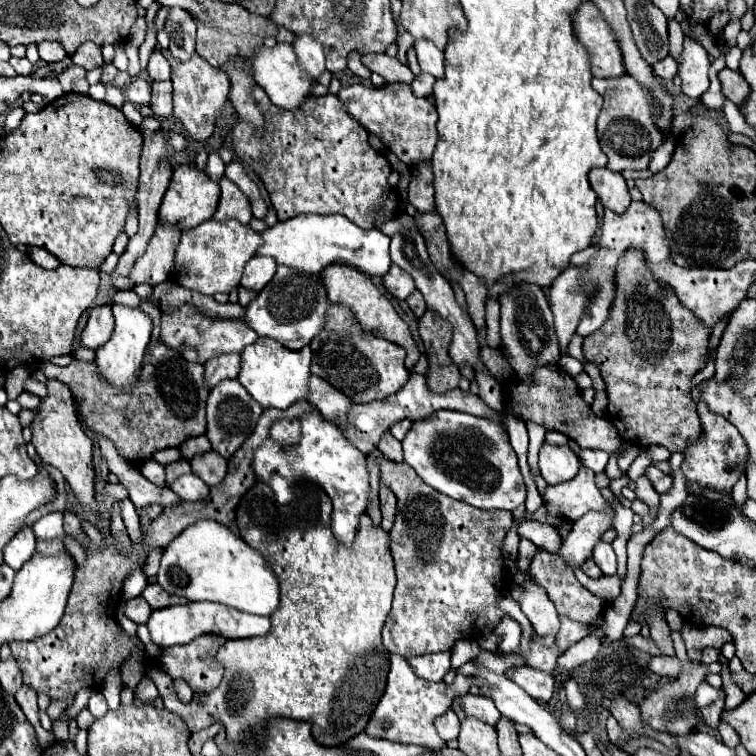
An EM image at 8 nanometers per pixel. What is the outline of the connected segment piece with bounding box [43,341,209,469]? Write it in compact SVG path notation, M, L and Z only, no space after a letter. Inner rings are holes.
M153 341L143 357L143 367L135 387L131 391L119 391L111 387L93 361L73 359L67 367L45 363L43 371L49 379L59 379L69 385L75 395L79 419L97 435L113 441L119 455L133 467L141 467L153 453L169 447L181 447L183 441L203 435L207 427L205 405L209 387L203 381L203 365L187 363L179 357L179 351L167 347L161 341Z

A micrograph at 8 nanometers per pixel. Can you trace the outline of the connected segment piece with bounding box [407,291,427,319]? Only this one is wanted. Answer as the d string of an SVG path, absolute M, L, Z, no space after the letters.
M415 291L415 293L407 299L407 303L409 303L409 309L415 313L417 319L419 319L419 317L425 313L425 309L427 309L427 305L423 303L423 295L421 295L419 291Z

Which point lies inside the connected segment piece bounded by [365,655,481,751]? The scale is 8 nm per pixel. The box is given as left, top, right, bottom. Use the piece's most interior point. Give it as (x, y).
(406, 713)

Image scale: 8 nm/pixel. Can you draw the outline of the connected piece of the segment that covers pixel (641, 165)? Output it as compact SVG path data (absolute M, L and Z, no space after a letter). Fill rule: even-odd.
M623 75L617 79L593 79L593 89L599 91L605 99L605 105L597 119L597 133L603 153L609 157L609 171L625 171L625 169L647 169L651 161L651 153L667 139L665 129L661 129L655 121L659 117L659 103L651 99L651 93L631 79L631 75Z

